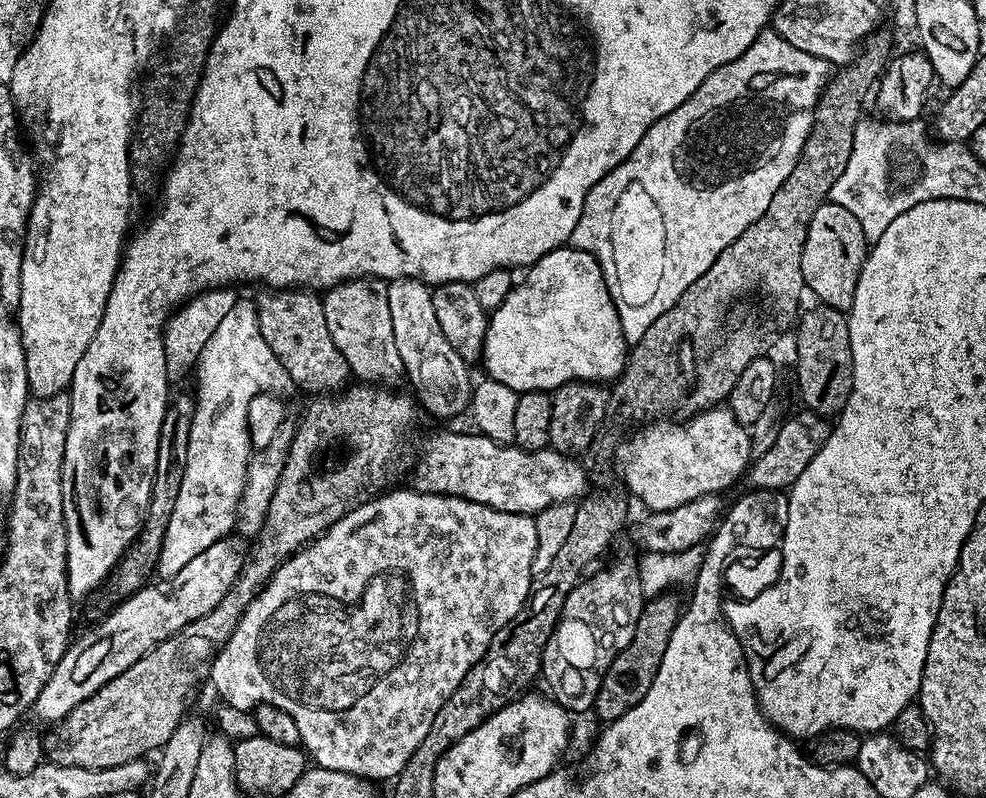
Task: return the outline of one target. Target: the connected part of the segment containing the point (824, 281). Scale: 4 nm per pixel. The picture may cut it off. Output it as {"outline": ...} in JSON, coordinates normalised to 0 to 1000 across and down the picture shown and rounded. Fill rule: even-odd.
{"outline":[[[843,253],[830,258],[830,263],[826,263],[826,273],[822,273],[817,303],[813,308],[813,348],[816,362],[820,367],[825,366],[832,375],[829,377],[833,382],[853,388],[863,386],[866,363],[870,358],[881,310],[870,273],[866,273],[866,268],[858,263],[858,258]]]}

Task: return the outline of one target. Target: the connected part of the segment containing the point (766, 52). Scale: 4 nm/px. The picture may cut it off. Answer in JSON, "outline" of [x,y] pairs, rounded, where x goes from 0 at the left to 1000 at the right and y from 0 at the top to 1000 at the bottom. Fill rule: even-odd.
{"outline":[[[773,39],[752,70],[744,73],[744,78],[724,88],[724,93],[720,93],[720,98],[716,98],[716,103],[712,103],[712,108],[708,108],[708,113],[704,113],[704,118],[700,118],[700,123],[692,128],[692,133],[667,148],[667,153],[663,153],[659,163],[651,168],[651,178],[643,183],[641,192],[626,211],[619,213],[619,218],[612,221],[598,238],[598,243],[594,243],[592,262],[586,273],[586,283],[582,283],[580,289],[578,306],[579,310],[598,317],[608,328],[615,358],[625,380],[633,426],[638,434],[645,431],[647,424],[655,419],[659,404],[663,404],[663,398],[668,398],[670,393],[675,393],[675,388],[680,388],[680,383],[684,383],[684,378],[688,378],[688,373],[692,373],[692,368],[696,368],[696,363],[700,363],[700,358],[704,358],[704,353],[708,353],[708,348],[712,348],[712,343],[716,343],[720,333],[724,333],[728,318],[732,318],[732,313],[736,313],[736,308],[744,303],[744,298],[748,298],[753,288],[757,288],[757,283],[769,278],[769,273],[777,268],[781,248],[785,248],[785,243],[789,243],[789,233],[793,233],[793,228],[801,223],[801,213],[805,213],[805,203],[809,203],[813,193],[813,183],[826,153],[828,129],[832,127],[841,99],[840,78],[826,73],[826,68],[817,68],[817,63],[809,63],[809,58],[801,58],[801,53],[797,53],[797,48],[793,48],[788,40]]]}

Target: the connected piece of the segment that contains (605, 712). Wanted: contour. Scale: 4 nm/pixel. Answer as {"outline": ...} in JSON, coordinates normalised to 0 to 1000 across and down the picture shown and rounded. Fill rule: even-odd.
{"outline":[[[670,744],[654,751],[651,769],[647,769],[647,784],[643,784],[643,799],[639,799],[637,808],[625,821],[623,830],[619,830],[619,835],[614,840],[611,860],[606,865],[602,883],[602,897],[613,902],[612,905],[631,900],[635,890],[643,890],[643,885],[647,885],[647,880],[655,875],[655,865],[659,865],[663,855],[663,845],[667,845],[667,835],[671,835],[671,820],[675,820],[675,805],[680,805],[680,794],[684,794],[684,784],[692,771],[692,752],[682,746],[686,744]]]}

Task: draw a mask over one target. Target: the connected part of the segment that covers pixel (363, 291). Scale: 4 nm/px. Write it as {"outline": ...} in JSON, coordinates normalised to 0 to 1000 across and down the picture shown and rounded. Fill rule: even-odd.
{"outline":[[[366,348],[364,351],[350,351],[347,356],[340,356],[328,367],[329,392],[331,393],[331,409],[335,409],[335,424],[339,424],[339,434],[347,439],[347,444],[353,455],[353,465],[362,477],[383,481],[386,484],[402,484],[405,476],[411,475],[408,449],[404,445],[404,432],[400,430],[400,404],[396,404],[396,378],[394,377],[394,356],[380,348]]]}

